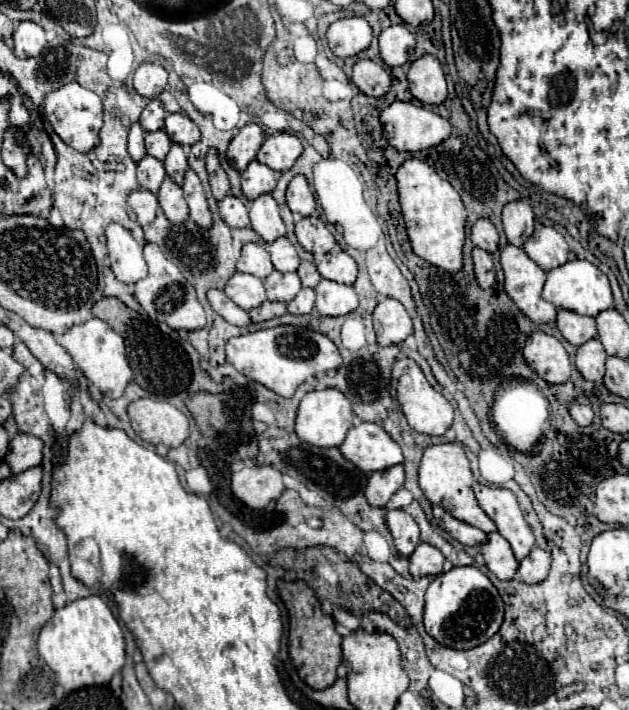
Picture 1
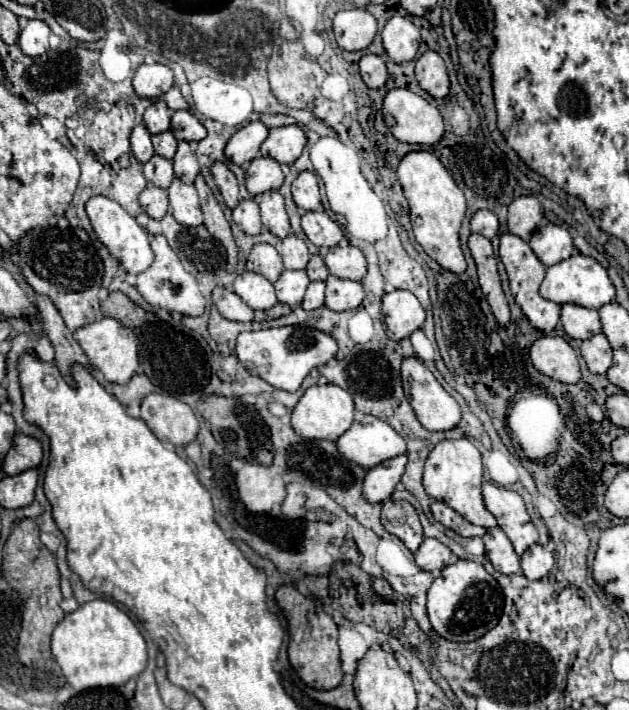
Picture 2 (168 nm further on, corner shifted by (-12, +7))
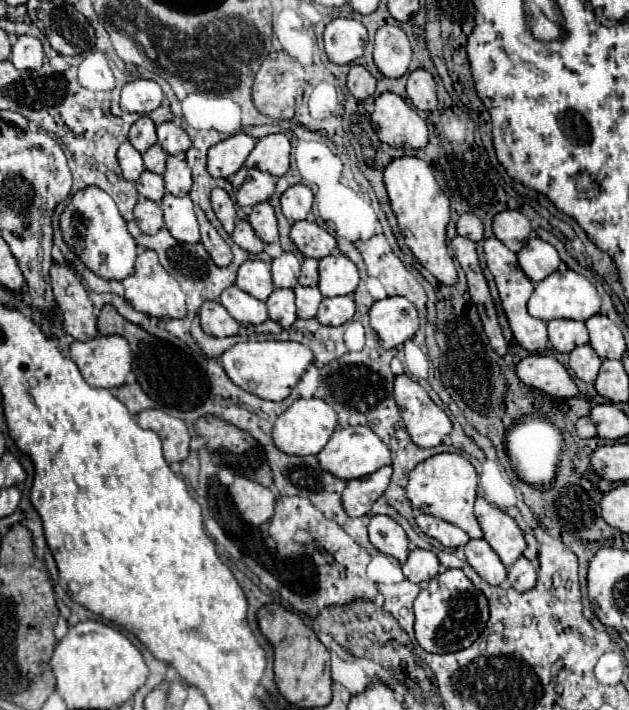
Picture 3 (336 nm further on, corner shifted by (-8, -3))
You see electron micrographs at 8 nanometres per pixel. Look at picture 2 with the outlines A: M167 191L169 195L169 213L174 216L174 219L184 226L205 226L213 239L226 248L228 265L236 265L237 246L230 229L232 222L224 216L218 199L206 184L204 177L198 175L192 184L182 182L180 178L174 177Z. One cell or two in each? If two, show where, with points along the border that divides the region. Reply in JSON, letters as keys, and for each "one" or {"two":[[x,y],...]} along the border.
{"A":{"two":[[193,183],[202,213],[203,224]]}}

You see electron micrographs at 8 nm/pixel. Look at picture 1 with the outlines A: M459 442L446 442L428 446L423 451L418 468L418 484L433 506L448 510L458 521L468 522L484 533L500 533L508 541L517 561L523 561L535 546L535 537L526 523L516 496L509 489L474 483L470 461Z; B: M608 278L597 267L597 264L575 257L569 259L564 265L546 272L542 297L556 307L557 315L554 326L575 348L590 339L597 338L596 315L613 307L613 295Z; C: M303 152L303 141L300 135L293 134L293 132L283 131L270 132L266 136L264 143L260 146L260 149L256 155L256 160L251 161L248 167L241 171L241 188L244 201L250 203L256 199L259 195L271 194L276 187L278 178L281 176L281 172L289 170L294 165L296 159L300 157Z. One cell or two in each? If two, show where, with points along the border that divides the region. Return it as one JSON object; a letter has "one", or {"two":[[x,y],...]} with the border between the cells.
{"A":{"two":[[474,483],[471,489],[475,500],[493,522],[496,530]]},"B":{"two":[[557,310],[559,308],[571,309],[579,314],[589,315],[594,318]]},"C":{"two":[[256,160],[268,166],[280,172]]}}

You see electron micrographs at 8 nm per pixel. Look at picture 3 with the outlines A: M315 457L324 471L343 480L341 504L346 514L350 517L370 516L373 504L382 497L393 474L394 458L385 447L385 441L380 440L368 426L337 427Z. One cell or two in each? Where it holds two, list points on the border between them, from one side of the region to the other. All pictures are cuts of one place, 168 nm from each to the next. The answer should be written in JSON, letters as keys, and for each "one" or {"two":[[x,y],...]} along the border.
{"A":{"two":[[392,465],[382,465],[366,475],[348,479],[344,482]]}}

